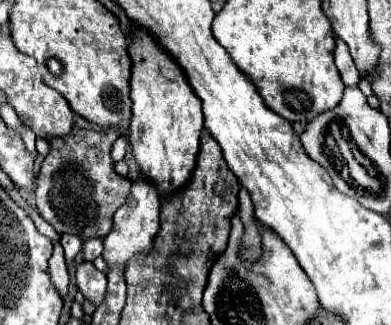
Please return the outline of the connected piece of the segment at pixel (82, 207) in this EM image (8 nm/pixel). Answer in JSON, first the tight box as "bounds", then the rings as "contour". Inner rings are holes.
{"bounds":[36,126,132,240],"contour":[[[122,126],[106,132],[72,128],[66,136],[48,140],[50,152],[42,162],[36,186],[36,208],[42,218],[54,226],[58,234],[78,234],[82,240],[104,238],[112,230],[112,216],[128,198],[132,182],[114,172],[110,148],[118,136],[124,136]]]}

